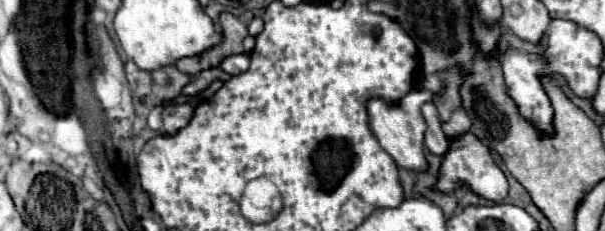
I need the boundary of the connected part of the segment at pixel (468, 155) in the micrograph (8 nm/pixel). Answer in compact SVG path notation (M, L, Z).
M470 132L460 136L456 142L452 142L452 146L440 166L440 180L438 180L436 188L442 192L452 192L462 182L468 188L472 188L476 194L480 194L492 202L502 202L508 196L508 180L506 180L504 172L494 164L488 148L480 142L480 138Z

